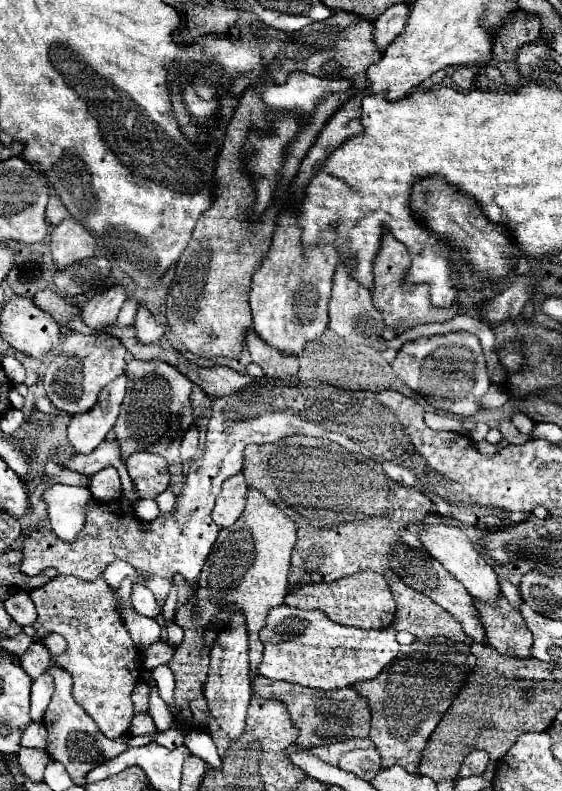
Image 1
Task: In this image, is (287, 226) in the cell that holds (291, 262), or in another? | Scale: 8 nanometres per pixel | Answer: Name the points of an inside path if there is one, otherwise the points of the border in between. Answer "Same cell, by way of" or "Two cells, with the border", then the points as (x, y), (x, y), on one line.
Same cell, by way of (289, 243)

